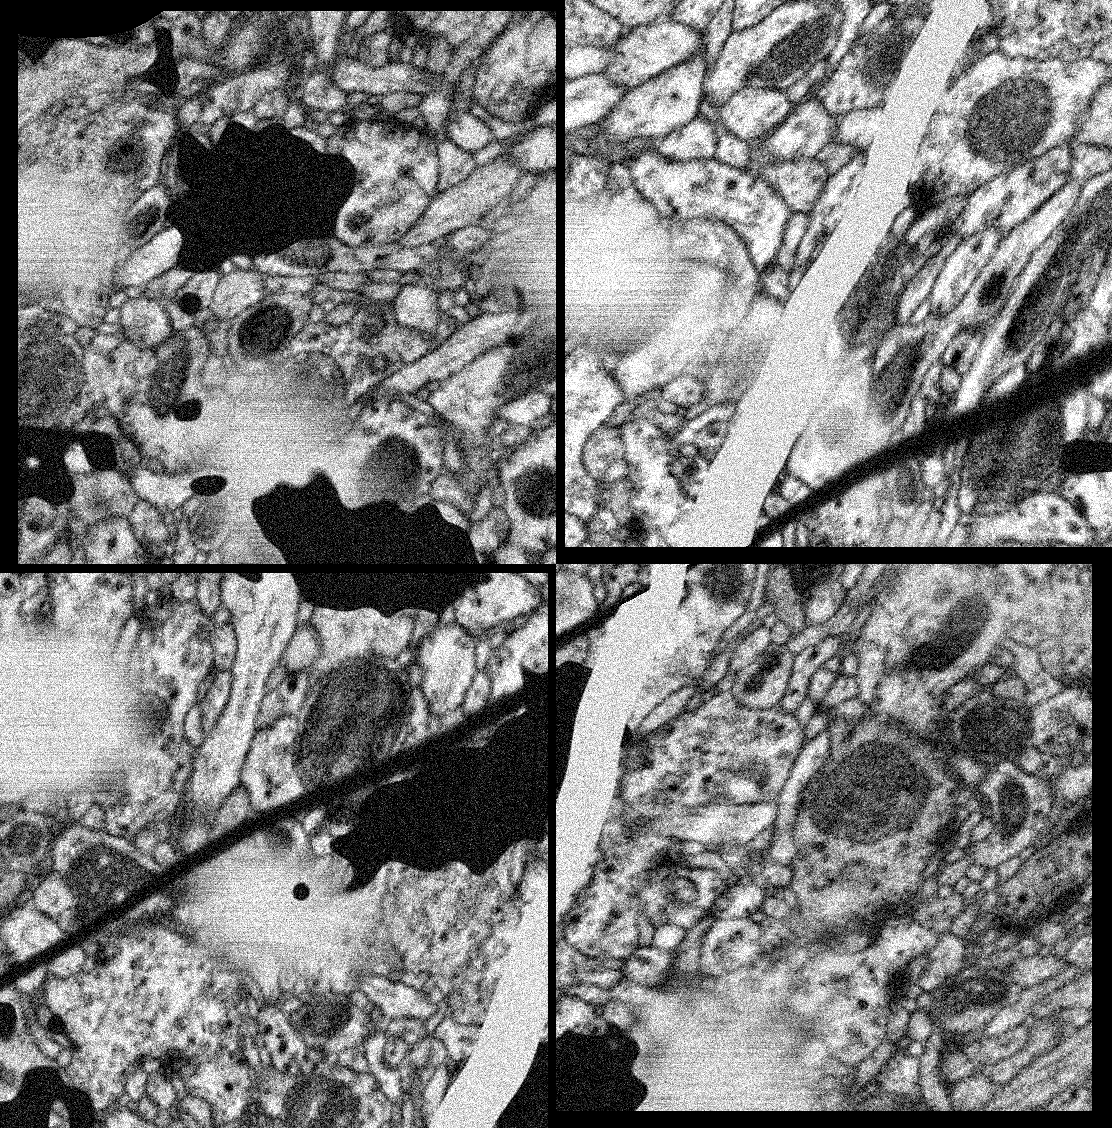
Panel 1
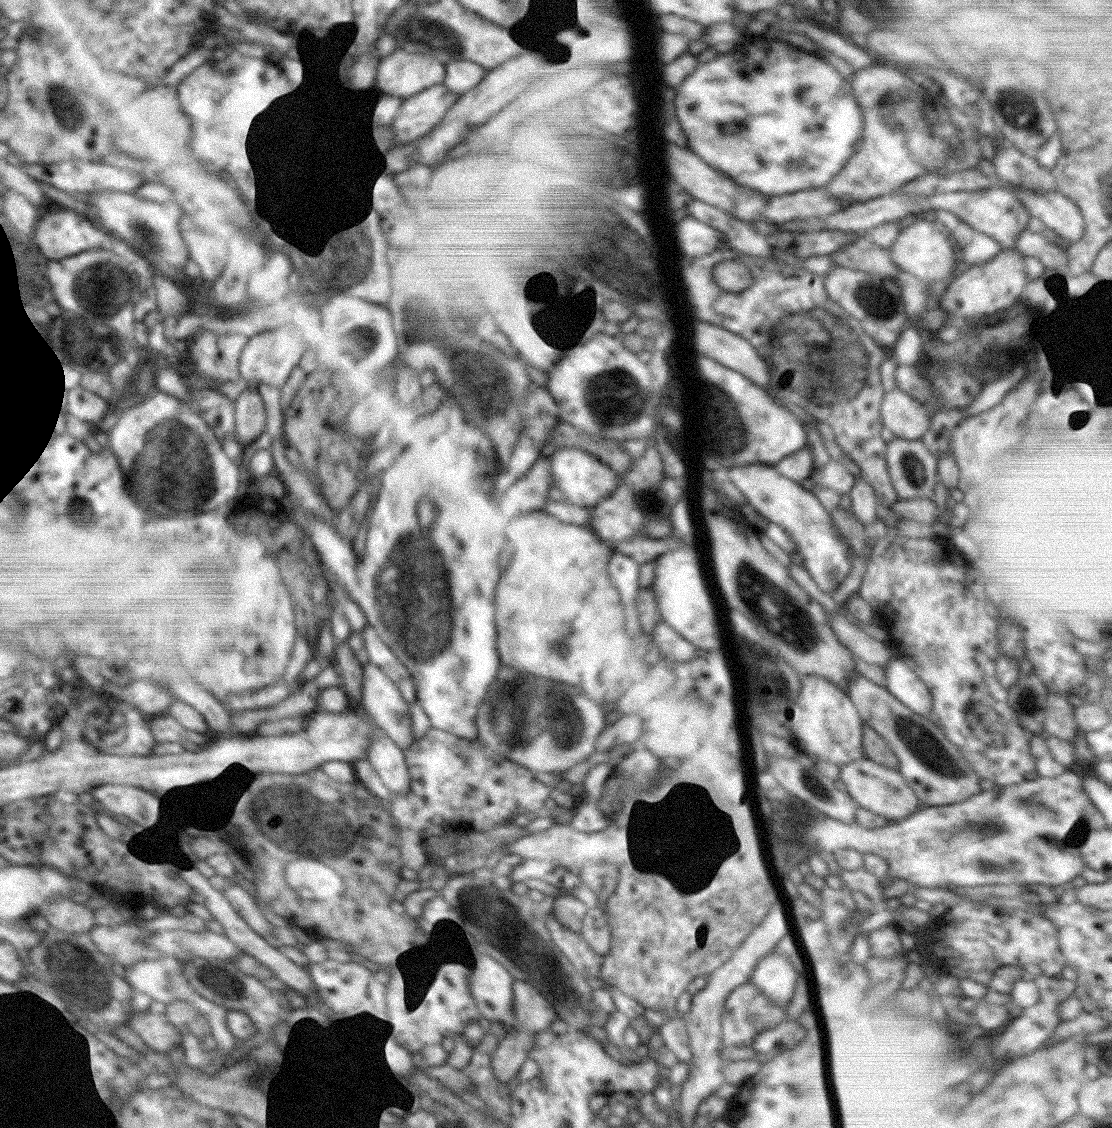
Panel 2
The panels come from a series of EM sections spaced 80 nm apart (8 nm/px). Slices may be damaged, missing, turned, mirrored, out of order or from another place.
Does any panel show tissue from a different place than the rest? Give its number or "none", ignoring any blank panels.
none

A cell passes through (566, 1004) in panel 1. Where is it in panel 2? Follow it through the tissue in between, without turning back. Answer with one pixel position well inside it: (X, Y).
(570, 1067)

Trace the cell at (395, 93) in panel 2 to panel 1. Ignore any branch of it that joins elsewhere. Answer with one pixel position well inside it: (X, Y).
(749, 113)

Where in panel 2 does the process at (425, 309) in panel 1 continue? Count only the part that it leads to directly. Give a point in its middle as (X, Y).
(695, 239)

